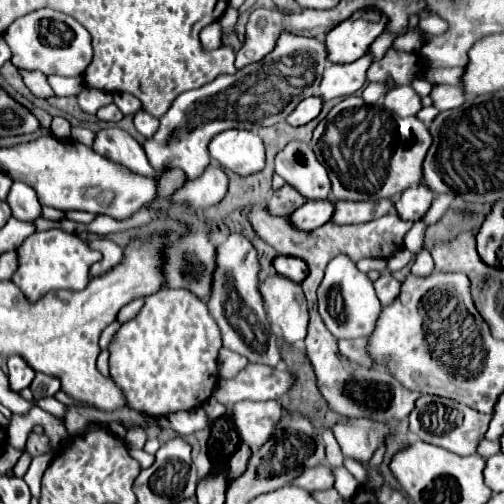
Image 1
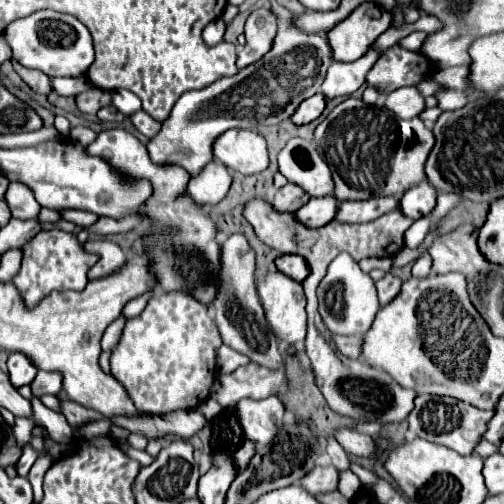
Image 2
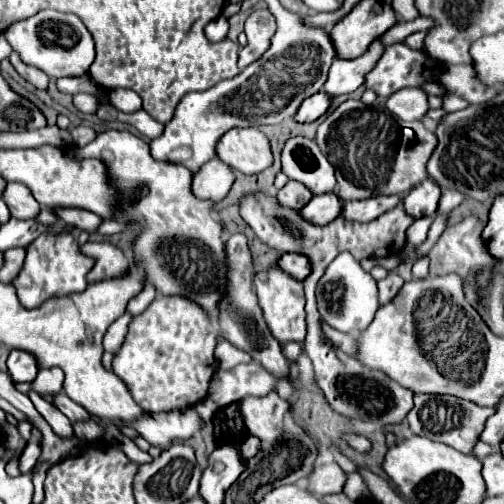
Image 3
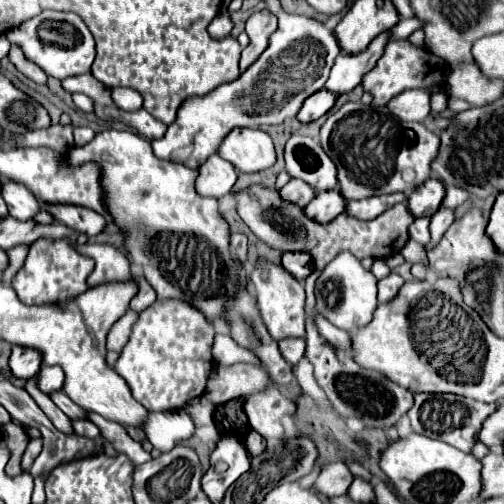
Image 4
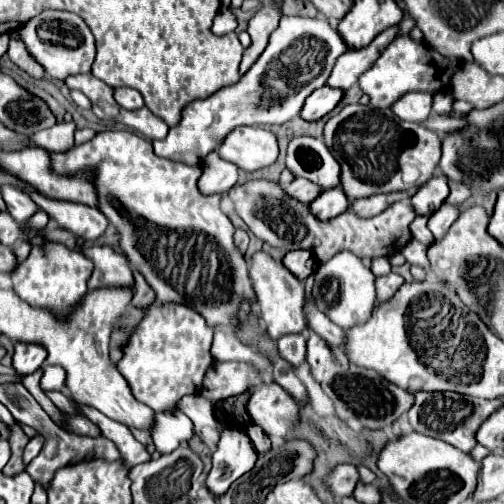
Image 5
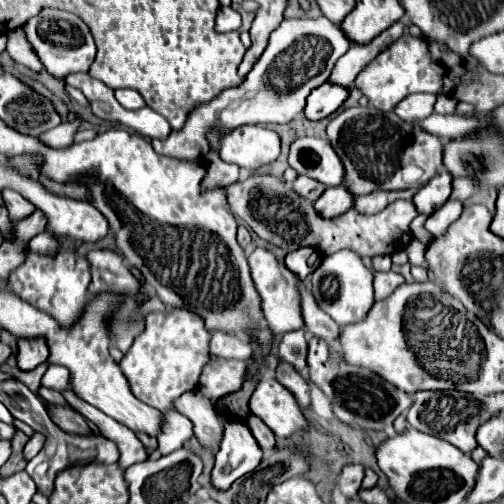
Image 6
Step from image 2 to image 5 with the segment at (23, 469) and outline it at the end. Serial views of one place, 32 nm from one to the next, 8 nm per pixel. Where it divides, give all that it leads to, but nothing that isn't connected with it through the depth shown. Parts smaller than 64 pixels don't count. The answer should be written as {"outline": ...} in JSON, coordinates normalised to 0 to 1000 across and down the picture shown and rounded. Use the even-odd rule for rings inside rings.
{"outline":[[[79,861],[67,865],[67,869],[60,869],[60,877],[48,889],[48,921],[56,921],[67,905],[75,905],[75,897],[83,893],[83,881],[87,881],[87,869]]]}

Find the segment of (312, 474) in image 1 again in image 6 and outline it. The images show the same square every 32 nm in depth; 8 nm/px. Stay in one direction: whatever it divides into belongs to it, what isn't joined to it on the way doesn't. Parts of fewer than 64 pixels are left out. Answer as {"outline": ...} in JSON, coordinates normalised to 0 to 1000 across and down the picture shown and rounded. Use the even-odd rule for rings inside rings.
{"outline":[[[698,921],[679,933],[675,952],[671,952],[671,968],[687,988],[710,988],[710,972],[722,952],[722,933],[726,929],[714,921]]]}

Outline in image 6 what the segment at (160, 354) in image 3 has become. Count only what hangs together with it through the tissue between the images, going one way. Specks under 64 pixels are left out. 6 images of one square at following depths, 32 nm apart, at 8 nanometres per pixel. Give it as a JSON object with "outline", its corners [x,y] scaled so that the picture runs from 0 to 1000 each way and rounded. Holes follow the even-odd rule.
{"outline":[[[369,611],[333,619],[298,619],[290,627],[290,655],[270,667],[262,690],[238,718],[246,746],[262,770],[262,782],[286,802],[329,817],[341,810],[341,794],[365,782],[373,770],[393,766],[401,726],[413,718],[417,659],[405,655],[405,639]]]}

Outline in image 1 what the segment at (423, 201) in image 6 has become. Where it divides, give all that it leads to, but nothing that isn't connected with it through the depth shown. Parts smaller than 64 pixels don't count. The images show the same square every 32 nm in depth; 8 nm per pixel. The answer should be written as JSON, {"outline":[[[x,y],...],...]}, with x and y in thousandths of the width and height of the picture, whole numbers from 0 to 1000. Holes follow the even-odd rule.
{"outline":[[[837,361],[837,365],[817,369],[798,381],[794,397],[786,397],[786,417],[794,421],[794,429],[802,429],[802,437],[825,440],[857,409],[857,389],[861,389],[857,377]]]}

